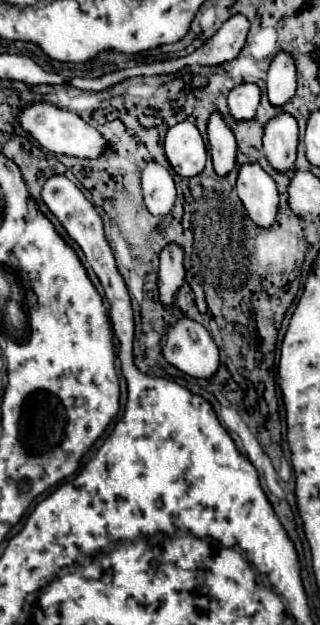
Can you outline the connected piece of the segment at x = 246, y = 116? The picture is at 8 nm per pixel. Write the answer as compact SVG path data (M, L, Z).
M239 84L227 96L229 112L237 122L253 120L259 108L259 86L257 84Z

